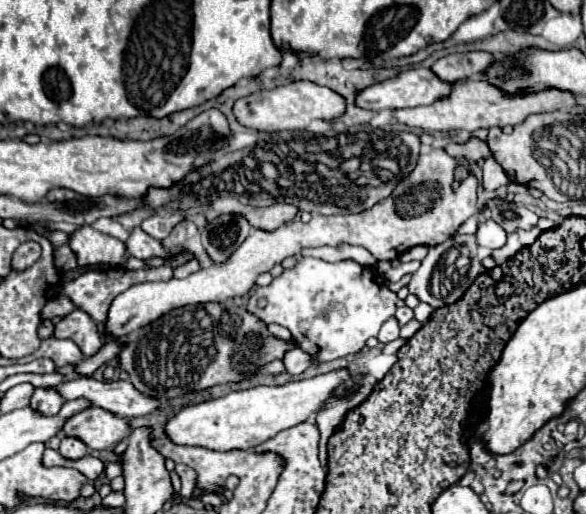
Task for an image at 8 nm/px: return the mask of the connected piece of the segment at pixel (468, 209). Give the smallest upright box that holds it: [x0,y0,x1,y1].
[104,147,478,337]

